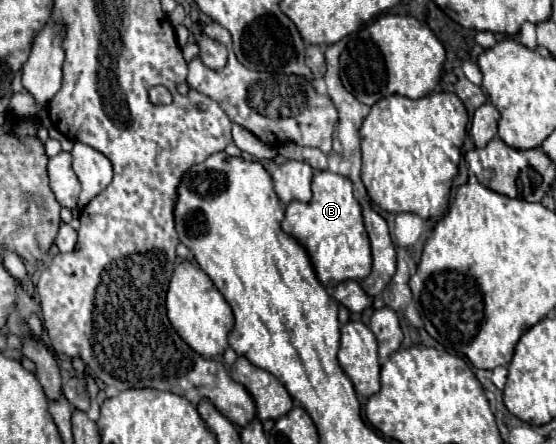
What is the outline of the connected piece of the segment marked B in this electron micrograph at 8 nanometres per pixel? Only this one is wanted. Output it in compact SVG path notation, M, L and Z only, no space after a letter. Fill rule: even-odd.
M318 170L312 178L312 200L292 200L286 206L282 230L292 234L310 254L318 280L332 294L344 280L362 280L372 270L368 234L362 222L362 208L352 194L352 182L330 170Z

